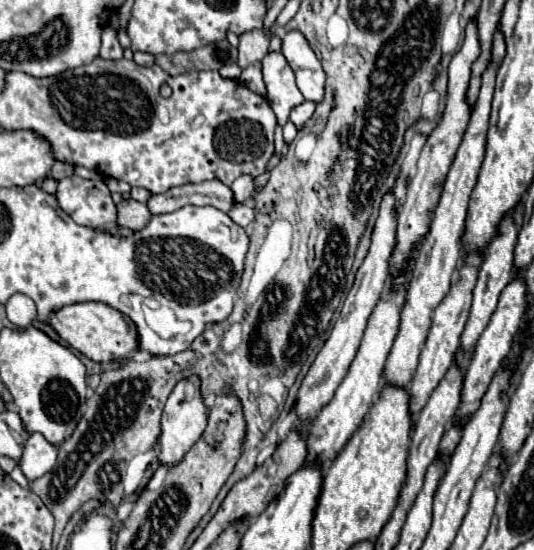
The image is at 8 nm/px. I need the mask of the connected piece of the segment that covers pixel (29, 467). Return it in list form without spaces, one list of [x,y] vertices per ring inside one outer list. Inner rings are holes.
[[[33,433],[23,447],[19,467],[25,473],[25,477],[33,481],[49,473],[51,467],[55,465],[55,459],[57,459],[57,447],[47,443],[41,433]]]

